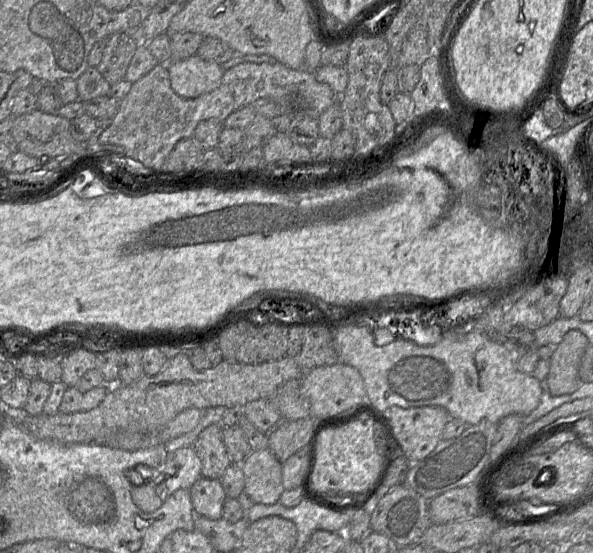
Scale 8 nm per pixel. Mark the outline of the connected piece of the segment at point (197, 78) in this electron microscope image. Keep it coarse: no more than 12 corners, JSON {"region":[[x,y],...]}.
{"region":[[193,55],[166,64],[173,91],[197,98],[217,88],[222,65]]}

